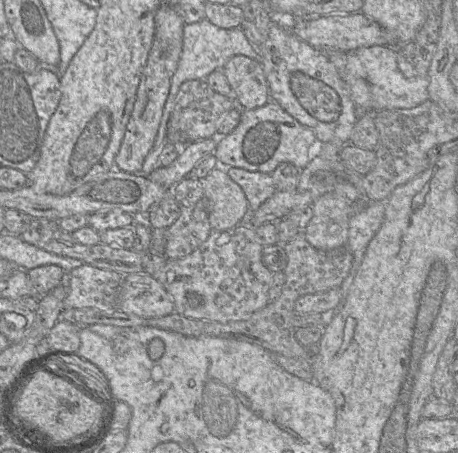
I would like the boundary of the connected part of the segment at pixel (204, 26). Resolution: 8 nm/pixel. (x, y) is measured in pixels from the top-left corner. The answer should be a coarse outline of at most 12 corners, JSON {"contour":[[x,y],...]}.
{"contour":[[206,18],[183,28],[168,104],[180,86],[205,80],[236,55],[258,59],[241,27]]}

